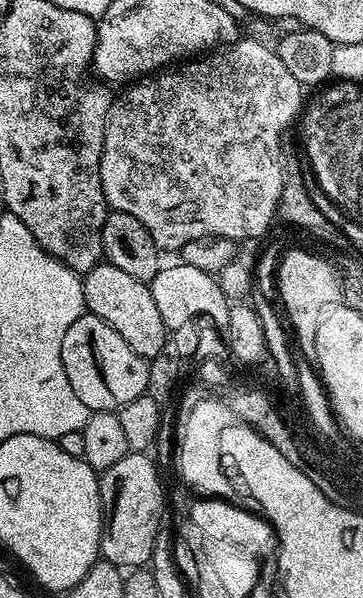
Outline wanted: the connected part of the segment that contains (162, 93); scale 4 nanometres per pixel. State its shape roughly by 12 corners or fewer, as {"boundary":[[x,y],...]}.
{"boundary":[[243,37],[127,85],[100,184],[159,251],[258,240],[304,87]]}

